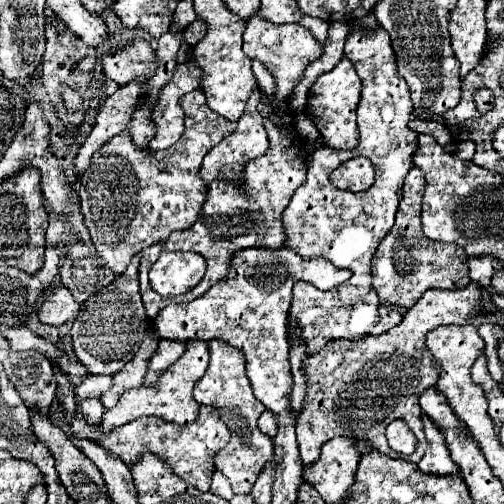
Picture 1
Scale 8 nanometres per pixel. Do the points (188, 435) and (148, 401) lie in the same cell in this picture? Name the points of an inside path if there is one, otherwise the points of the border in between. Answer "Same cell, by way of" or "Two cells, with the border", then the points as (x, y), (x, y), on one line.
Two cells, with the border (101, 424), (105, 433), (141, 417), (158, 417), (159, 419), (166, 420), (166, 422), (171, 422), (173, 425), (187, 426), (196, 421), (200, 405)

